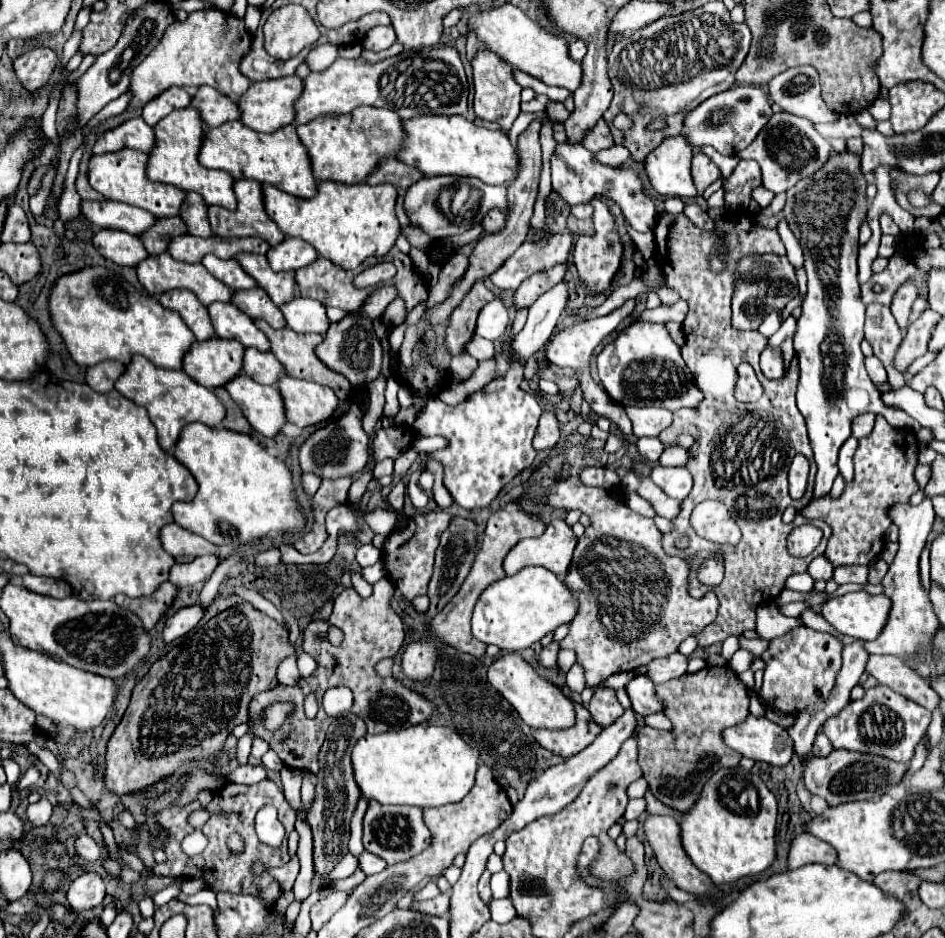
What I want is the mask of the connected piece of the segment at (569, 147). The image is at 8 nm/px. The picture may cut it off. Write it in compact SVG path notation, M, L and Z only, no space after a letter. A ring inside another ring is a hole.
M560 142L550 158L550 166L552 166L552 188L568 202L568 206L578 206L578 204L586 204L592 196L598 194L606 194L610 196L624 212L628 224L638 230L638 232L652 232L652 228L656 226L658 214L654 210L652 200L644 194L642 184L636 176L634 170L626 168L610 168L610 166L602 166L592 162L592 152L588 152L580 142Z

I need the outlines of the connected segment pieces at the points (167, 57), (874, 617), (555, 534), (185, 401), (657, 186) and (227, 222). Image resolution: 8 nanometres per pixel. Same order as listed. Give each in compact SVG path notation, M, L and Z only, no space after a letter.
M214 8L190 12L184 22L172 22L154 52L150 52L144 62L134 68L132 84L128 88L134 94L130 108L144 106L148 100L172 86L198 88L204 84L214 86L218 92L236 102L246 92L246 86L250 86L250 80L240 72L240 62L250 48L252 34L246 30L242 18L222 14Z
M848 592L844 596L826 600L820 614L840 634L860 640L874 640L886 624L888 612L890 598L884 594L872 596L868 592Z
M552 520L538 538L520 540L504 558L504 572L516 574L522 566L544 566L564 576L576 546L576 536L564 520Z
M138 354L132 356L132 360L126 364L126 370L116 380L114 388L122 396L130 398L132 402L136 402L138 406L144 406L148 410L148 416L158 430L158 444L164 450L174 446L184 424L204 422L210 426L220 426L220 422L224 418L222 404L218 402L218 398L214 398L212 390L196 384L182 370L162 370Z
M684 136L666 138L658 148L654 148L644 160L646 176L652 188L662 196L696 196L698 192L690 176L692 154L694 150L690 150Z
M242 178L234 182L234 192L236 192L236 200L238 200L238 208L236 210L226 210L226 208L218 208L218 206L208 206L208 220L210 220L210 228L212 234L216 236L260 236L264 238L270 246L278 244L284 234L278 230L278 226L266 216L264 212L264 202L262 202L262 190L260 190L260 182L254 182L250 178Z

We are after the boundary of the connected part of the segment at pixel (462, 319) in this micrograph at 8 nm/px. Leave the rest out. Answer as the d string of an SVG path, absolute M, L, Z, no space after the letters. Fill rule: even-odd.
M480 280L478 284L472 286L466 298L454 308L450 316L450 324L446 326L446 338L444 338L444 344L450 354L460 354L464 350L464 346L474 336L476 318L478 318L480 308L494 298L496 296L486 288L484 280Z

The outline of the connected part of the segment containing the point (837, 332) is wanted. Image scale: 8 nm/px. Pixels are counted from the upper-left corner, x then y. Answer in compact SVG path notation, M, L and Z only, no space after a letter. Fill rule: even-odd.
M832 154L830 162L808 178L802 178L786 192L784 216L802 242L804 266L808 272L808 296L802 302L802 316L794 336L794 350L800 362L796 402L806 420L810 446L818 464L812 498L830 492L838 476L838 450L850 438L852 418L864 412L882 414L892 426L914 430L922 428L914 418L882 404L878 388L866 374L860 342L864 340L864 310L858 284L858 228L868 212L866 178L860 172L860 158L854 154Z

